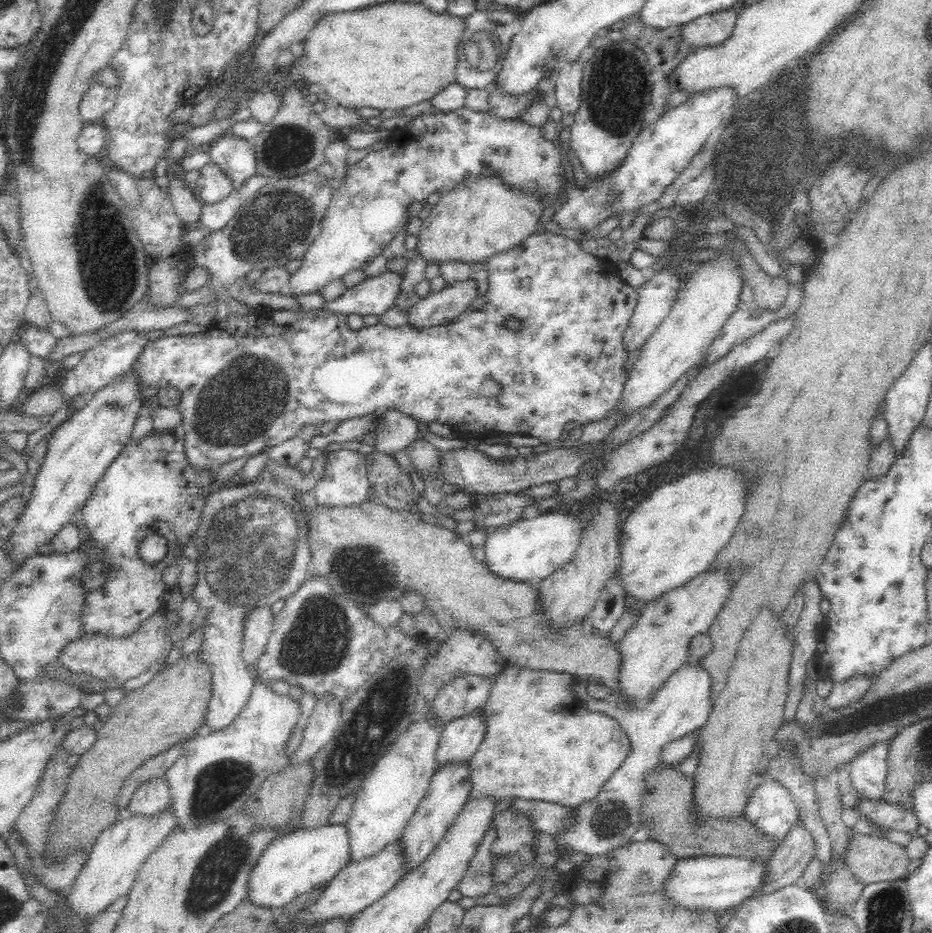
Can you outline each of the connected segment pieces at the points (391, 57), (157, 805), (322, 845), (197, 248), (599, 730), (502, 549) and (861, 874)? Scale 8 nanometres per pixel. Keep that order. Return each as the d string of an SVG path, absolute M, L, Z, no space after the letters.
M394 1L364 10L323 16L304 38L302 54L291 62L300 74L300 84L308 84L328 94L330 103L347 108L402 109L430 101L436 92L450 84L456 66L456 46L464 30L464 17L448 12L436 14L422 3Z
M165 774L150 776L144 780L133 795L129 804L129 813L156 814L164 810L164 806L171 800L170 783Z
M346 823L304 827L272 842L260 856L249 882L249 898L258 904L275 906L312 890L326 888L353 860L350 833Z
M316 170L300 177L268 181L266 186L242 204L231 222L197 243L192 249L192 257L197 266L206 266L210 270L212 277L208 286L216 286L215 291L218 300L230 296L242 303L247 303L253 310L266 307L274 311L300 312L300 310L304 310L294 298L288 298L288 300L284 300L284 298L263 298L258 294L248 293L248 289L244 287L245 274L254 269L264 270L270 267L284 267L290 260L302 260L306 252L310 250L310 246L320 235L322 216L329 209L332 196L333 192L329 179L320 175Z
M507 665L504 669L501 668L498 673L492 674L488 678L492 682L490 695L485 704L486 715L488 715L488 729L482 744L470 759L472 781L474 781L473 790L471 792L472 795L480 795L481 793L494 795L496 793L496 795L500 795L502 798L511 797L524 800L545 800L546 802L556 802L564 806L579 807L587 802L592 802L592 800L600 794L600 790L603 790L604 784L612 778L611 776L622 766L625 758L628 758L628 755L632 752L632 741L628 734L625 733L624 728L620 727L616 719L602 712L583 708L578 700L572 698L569 692L571 676Z
M542 511L538 516L519 520L488 533L483 544L483 562L497 577L524 582L546 578L568 562L580 538L580 520L561 513Z
M856 834L845 860L860 882L869 885L904 879L910 858L905 846L877 835Z

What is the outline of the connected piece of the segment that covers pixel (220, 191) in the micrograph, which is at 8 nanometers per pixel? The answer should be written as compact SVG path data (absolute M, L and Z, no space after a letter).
M210 162L202 170L195 187L204 204L224 201L233 192L232 182L218 166Z

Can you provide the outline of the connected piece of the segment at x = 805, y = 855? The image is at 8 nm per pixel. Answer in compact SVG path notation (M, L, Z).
M798 811L796 820L788 829L786 836L775 846L769 856L771 881L762 892L772 892L801 881L807 864L815 857L816 841L814 835L805 827L803 816Z

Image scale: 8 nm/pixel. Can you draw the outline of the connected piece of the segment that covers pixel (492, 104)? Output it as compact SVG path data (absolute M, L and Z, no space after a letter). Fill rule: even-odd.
M494 81L486 88L486 113L504 121L522 121L523 116L535 104L546 100L546 92L534 86L526 92L509 92Z

